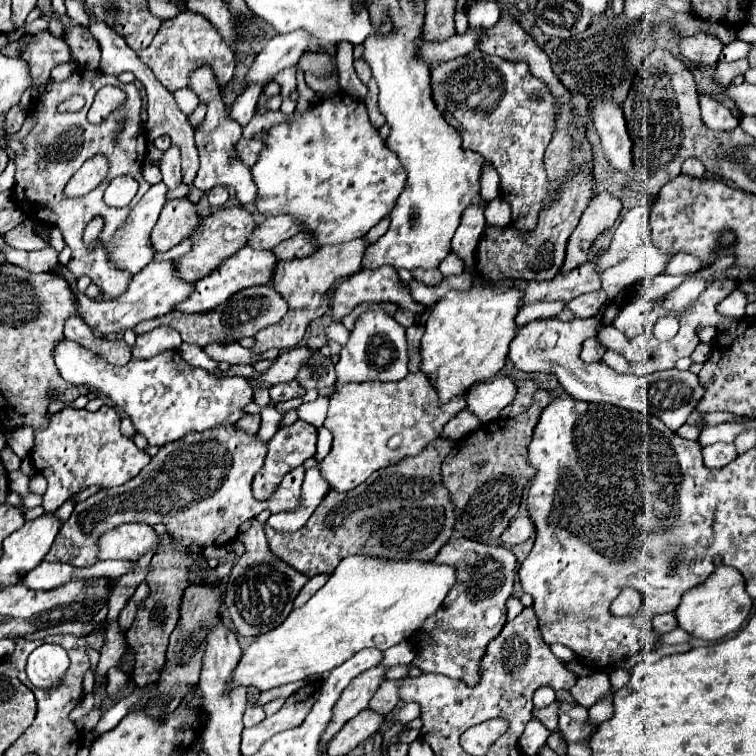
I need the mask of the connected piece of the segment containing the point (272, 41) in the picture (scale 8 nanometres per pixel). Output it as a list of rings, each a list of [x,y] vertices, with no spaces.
[[[303,28],[269,38],[267,46],[255,56],[253,64],[247,70],[247,76],[245,76],[247,86],[251,84],[263,86],[269,80],[273,80],[277,72],[289,66],[295,66],[311,40],[313,40],[313,34],[309,34]]]

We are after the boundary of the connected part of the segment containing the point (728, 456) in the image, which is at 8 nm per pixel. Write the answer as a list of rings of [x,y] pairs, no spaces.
[[[713,444],[703,448],[703,462],[709,468],[723,468],[737,456],[733,444]]]

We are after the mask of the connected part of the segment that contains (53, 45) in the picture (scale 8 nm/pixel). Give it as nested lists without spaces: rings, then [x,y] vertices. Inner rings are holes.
[[[45,30],[45,32],[37,32],[25,44],[21,58],[29,60],[33,68],[33,86],[39,86],[49,78],[55,66],[71,60],[71,48],[63,38],[53,36]]]

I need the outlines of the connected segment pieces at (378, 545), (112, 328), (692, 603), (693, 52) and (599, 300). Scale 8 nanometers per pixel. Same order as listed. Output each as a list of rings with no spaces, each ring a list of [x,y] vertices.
[[[433,440],[417,458],[407,458],[395,466],[387,466],[375,474],[371,474],[363,484],[349,492],[329,490],[321,500],[317,510],[307,520],[307,526],[299,528],[293,534],[275,534],[265,528],[269,550],[279,556],[285,564],[293,566],[305,576],[315,574],[331,574],[337,564],[351,554],[365,556],[389,556],[389,558],[415,558],[415,560],[431,560],[437,552],[447,544],[455,526],[455,508],[449,500],[449,490],[441,480],[441,462],[453,450],[457,442],[453,440]]]
[[[167,260],[167,262],[151,262],[149,266],[143,268],[143,272],[137,272],[125,294],[121,294],[121,298],[117,300],[91,300],[83,294],[77,292],[75,288],[75,278],[69,276],[69,272],[61,266],[55,272],[61,272],[61,276],[65,276],[65,280],[69,280],[69,286],[73,288],[75,296],[77,296],[77,306],[81,310],[81,318],[99,334],[111,334],[111,332],[123,332],[127,328],[133,328],[135,324],[143,322],[143,320],[151,320],[155,316],[163,316],[167,312],[171,312],[177,304],[181,304],[183,300],[189,298],[189,294],[195,290],[195,282],[187,282],[179,276],[179,266],[175,264],[175,260]]]
[[[717,566],[717,570],[705,582],[701,582],[697,588],[691,588],[689,592],[685,592],[681,604],[677,606],[675,612],[677,612],[679,626],[685,632],[689,632],[691,636],[701,638],[701,640],[715,642],[729,634],[735,634],[741,628],[741,624],[747,620],[751,608],[753,608],[753,600],[745,590],[745,580],[743,580],[741,572],[737,572],[737,568]]]
[[[709,34],[681,38],[679,42],[679,52],[697,64],[715,64],[719,60],[721,50],[723,50],[723,44]]]
[[[597,290],[597,292],[589,292],[589,294],[581,294],[577,296],[573,302],[567,304],[567,308],[573,312],[575,318],[591,318],[597,314],[597,310],[605,304],[605,290]]]

